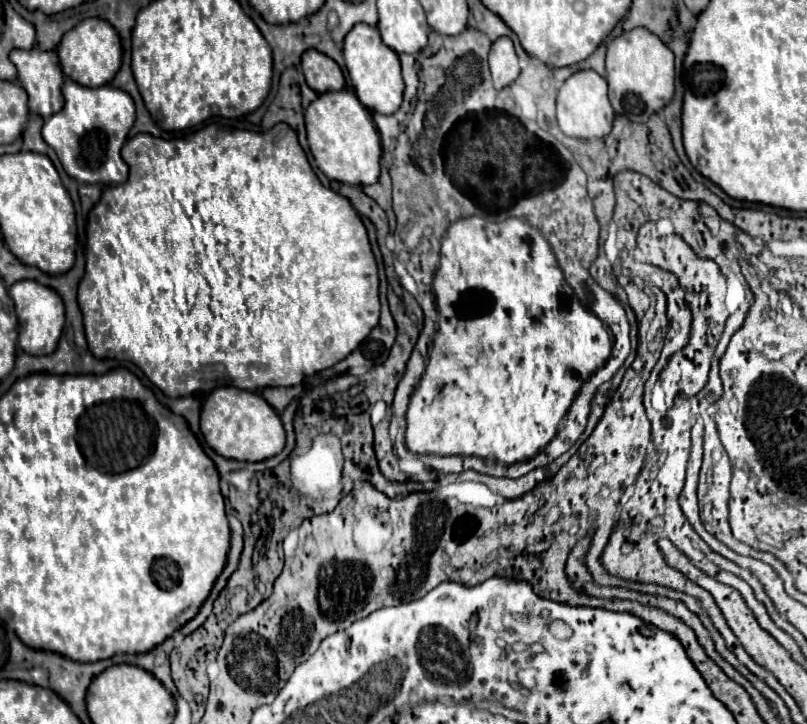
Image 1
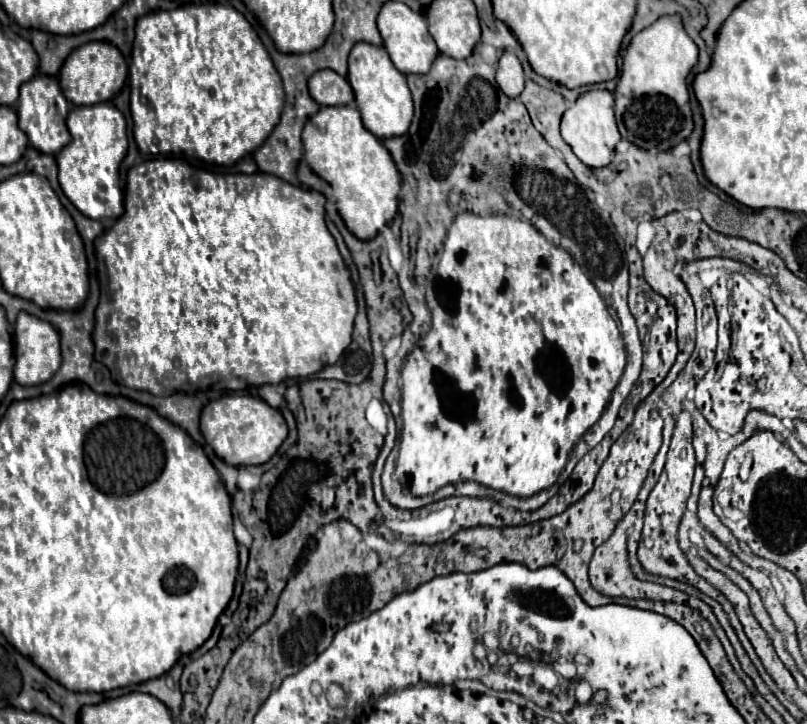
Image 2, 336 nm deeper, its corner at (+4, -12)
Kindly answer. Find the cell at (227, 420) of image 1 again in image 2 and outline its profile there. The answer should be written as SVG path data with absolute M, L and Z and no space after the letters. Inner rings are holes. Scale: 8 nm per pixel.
M222 395L216 401L210 401L202 409L200 429L206 443L214 449L214 453L226 461L228 465L262 465L266 463L278 447L284 443L288 435L286 421L282 413L270 407L260 397L252 395Z

